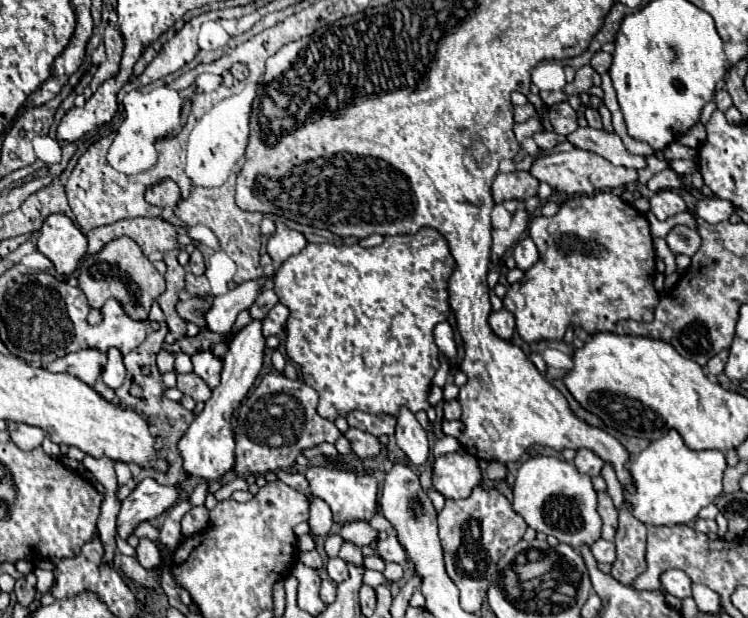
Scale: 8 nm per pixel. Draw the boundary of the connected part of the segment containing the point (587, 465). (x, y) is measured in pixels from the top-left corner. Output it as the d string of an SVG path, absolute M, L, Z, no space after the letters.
M577 449L573 463L579 473L585 473L589 477L599 475L599 471L603 467L603 459L599 455L595 455L591 449Z

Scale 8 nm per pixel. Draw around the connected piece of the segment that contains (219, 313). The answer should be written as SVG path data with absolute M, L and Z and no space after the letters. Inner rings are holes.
M261 277L261 281L247 281L247 283L231 289L229 293L215 297L211 301L209 311L205 313L207 331L229 333L235 325L239 311L245 311L253 305L263 283L265 283L265 277Z

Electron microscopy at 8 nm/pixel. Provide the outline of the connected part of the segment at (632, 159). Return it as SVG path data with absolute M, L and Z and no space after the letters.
M579 127L573 133L567 135L567 141L579 149L587 149L593 153L599 153L613 165L623 165L623 167L633 167L633 169L643 169L645 167L645 157L631 155L621 137L617 133L609 133L605 129L593 129L593 127Z

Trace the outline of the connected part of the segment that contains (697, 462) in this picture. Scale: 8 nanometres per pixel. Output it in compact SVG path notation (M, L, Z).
M671 429L661 439L649 443L639 455L631 455L627 461L627 471L631 473L635 491L623 487L623 497L631 505L631 513L645 525L673 527L681 523L691 523L697 513L715 501L723 491L721 479L727 467L725 455L721 451L691 451L683 443L681 435Z

